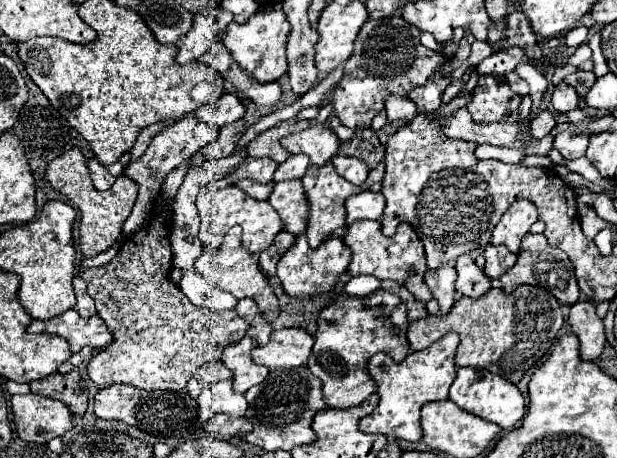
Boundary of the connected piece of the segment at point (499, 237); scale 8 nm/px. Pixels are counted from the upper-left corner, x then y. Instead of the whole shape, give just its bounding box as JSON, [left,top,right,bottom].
[491,199,537,253]

